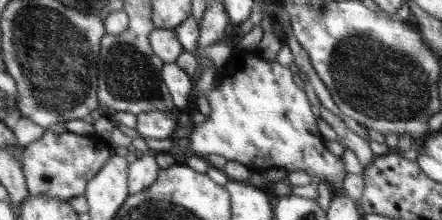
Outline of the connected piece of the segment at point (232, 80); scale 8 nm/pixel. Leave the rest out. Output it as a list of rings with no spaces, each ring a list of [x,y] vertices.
[[[235,47],[220,72],[219,88],[207,92],[211,109],[208,118],[189,129],[191,137],[186,146],[190,153],[204,158],[214,153],[222,155],[244,164],[252,173],[276,168],[303,171],[314,183],[326,181],[333,196],[344,193],[344,160],[324,146],[307,93],[289,67],[259,58],[252,50]]]

